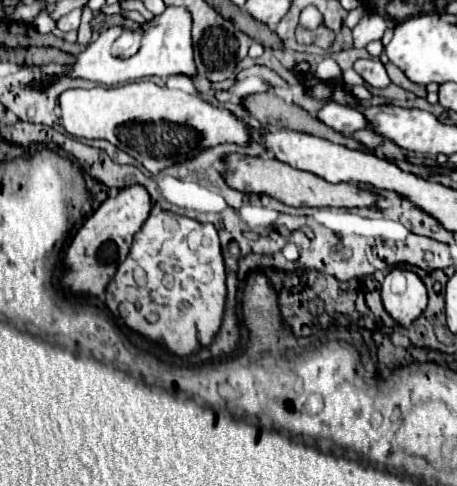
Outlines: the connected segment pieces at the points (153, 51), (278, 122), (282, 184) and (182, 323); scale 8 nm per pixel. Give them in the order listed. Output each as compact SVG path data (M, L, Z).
M165 8L165 12L161 16L155 16L155 20L149 20L145 24L141 24L141 30L145 32L141 48L137 54L133 54L131 58L119 58L113 52L113 40L119 38L121 32L125 32L125 26L113 26L107 28L99 34L99 38L95 42L91 42L81 54L75 56L75 62L63 70L61 74L53 74L43 82L33 82L35 90L45 90L49 84L57 82L61 76L69 76L69 78L85 78L97 84L105 84L105 86L119 86L125 82L133 82L139 78L147 78L147 76L173 76L173 74L187 74L187 76L195 76L195 60L193 60L193 40L191 40L191 14L187 14L187 10L183 8Z
M257 92L257 94L245 96L245 98L241 98L241 106L251 116L255 116L257 122L263 126L289 128L289 130L327 138L327 140L331 140L335 144L343 144L347 148L363 148L359 142L355 142L335 130L327 130L327 126L323 126L323 122L319 122L313 114L301 110L293 102L279 98L275 92Z
M227 154L223 158L225 170L221 172L225 182L239 192L245 194L267 194L287 206L345 206L345 208L363 208L363 206L375 206L379 202L379 196L367 190L361 190L355 184L329 184L323 178L315 178L315 174L307 174L303 170L295 170L277 158L259 158L259 156L245 156L245 154Z
M159 206L151 208L149 218L133 238L129 256L107 286L107 308L115 316L121 316L127 328L157 342L175 356L195 354L215 340L221 328L226 298L226 266L215 226L161 210Z

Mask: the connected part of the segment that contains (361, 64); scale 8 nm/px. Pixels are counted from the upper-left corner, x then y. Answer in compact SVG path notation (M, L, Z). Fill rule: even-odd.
M355 60L353 70L373 88L385 88L391 80L387 78L385 66L379 60Z

